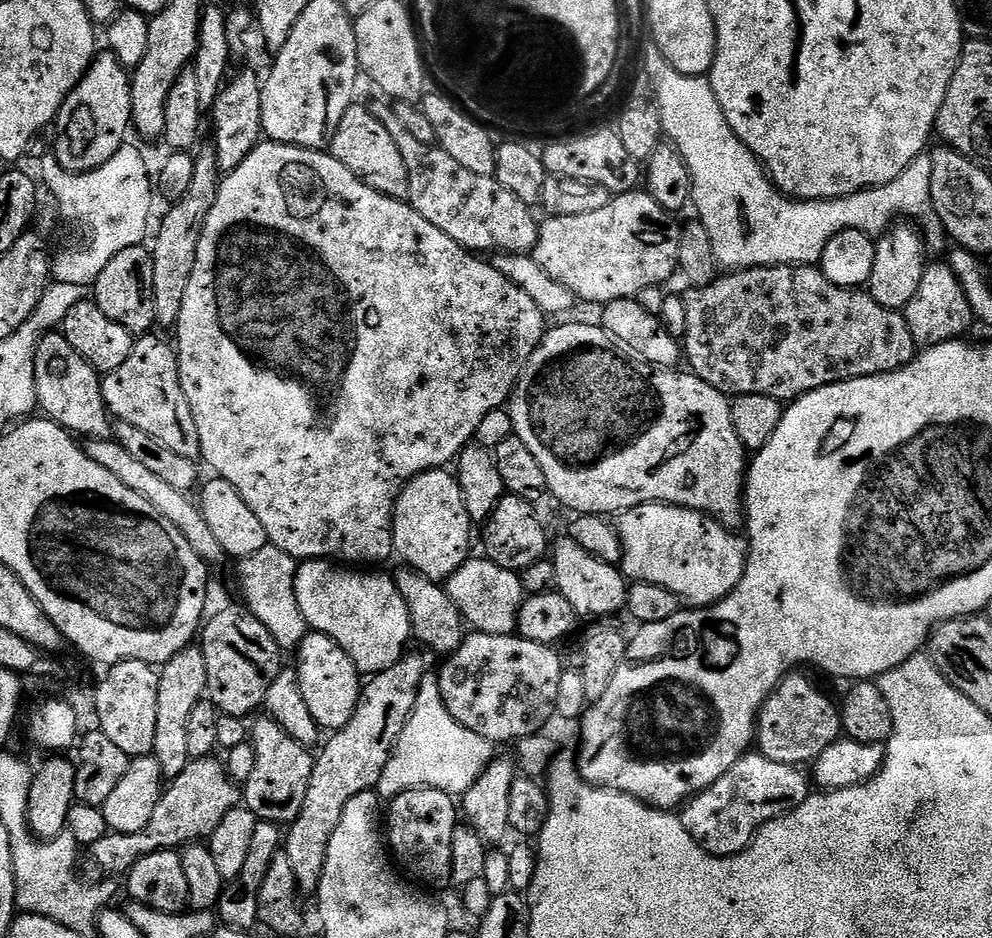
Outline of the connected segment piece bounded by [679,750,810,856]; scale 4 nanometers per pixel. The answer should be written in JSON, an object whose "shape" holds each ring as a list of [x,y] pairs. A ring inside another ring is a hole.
{"shape":[[[749,751],[738,762],[734,762],[734,766],[730,766],[730,770],[726,770],[726,774],[722,774],[722,778],[718,778],[718,782],[714,782],[706,790],[697,792],[695,796],[691,797],[683,805],[679,818],[686,826],[690,838],[694,838],[694,842],[698,842],[698,846],[706,849],[711,856],[737,856],[751,844],[752,839],[760,831],[760,827],[769,824],[771,820],[786,812],[791,812],[802,801],[808,799],[810,780],[805,773],[804,777],[800,772],[803,771],[797,765],[776,762],[761,756],[759,751]]]}

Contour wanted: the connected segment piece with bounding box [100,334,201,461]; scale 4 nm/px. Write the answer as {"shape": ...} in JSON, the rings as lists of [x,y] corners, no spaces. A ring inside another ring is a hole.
{"shape":[[[156,335],[139,337],[134,350],[130,350],[130,358],[126,358],[118,370],[103,377],[100,389],[104,405],[113,417],[138,426],[138,430],[146,430],[146,434],[158,438],[158,442],[170,446],[176,454],[199,461],[198,426],[194,426],[194,414],[190,414],[190,402],[186,402],[186,394],[182,390],[178,353],[169,341],[167,344]]]}

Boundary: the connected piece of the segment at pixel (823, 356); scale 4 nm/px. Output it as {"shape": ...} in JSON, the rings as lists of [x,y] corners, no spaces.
{"shape":[[[765,264],[763,267],[728,270],[709,280],[707,284],[692,286],[689,292],[683,293],[683,298],[686,306],[686,330],[682,337],[682,352],[686,357],[686,364],[688,360],[687,367],[710,386],[733,397],[742,394],[766,394],[781,402],[791,402],[806,392],[813,392],[827,384],[836,384],[840,380],[850,380],[853,376],[876,376],[879,372],[892,372],[893,369],[910,363],[918,354],[918,345],[915,338],[911,336],[903,311],[882,306],[867,291],[843,288],[830,282],[830,278],[826,278],[826,274],[816,266]]]}

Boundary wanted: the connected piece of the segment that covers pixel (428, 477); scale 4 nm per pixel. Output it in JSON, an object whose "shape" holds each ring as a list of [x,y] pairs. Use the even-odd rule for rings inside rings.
{"shape":[[[431,468],[412,477],[400,489],[400,497],[396,499],[396,508],[392,512],[392,547],[397,557],[405,560],[409,569],[415,570],[429,580],[447,581],[451,573],[469,559],[468,547],[472,544],[472,527],[474,521],[466,510],[466,502],[462,498],[460,483],[451,471],[444,468]]]}

